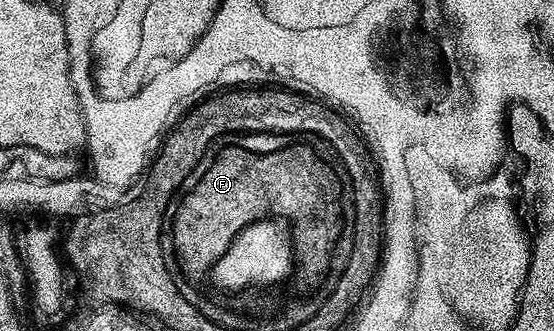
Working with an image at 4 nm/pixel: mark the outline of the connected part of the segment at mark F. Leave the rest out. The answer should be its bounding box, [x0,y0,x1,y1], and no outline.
[172,135,350,295]

